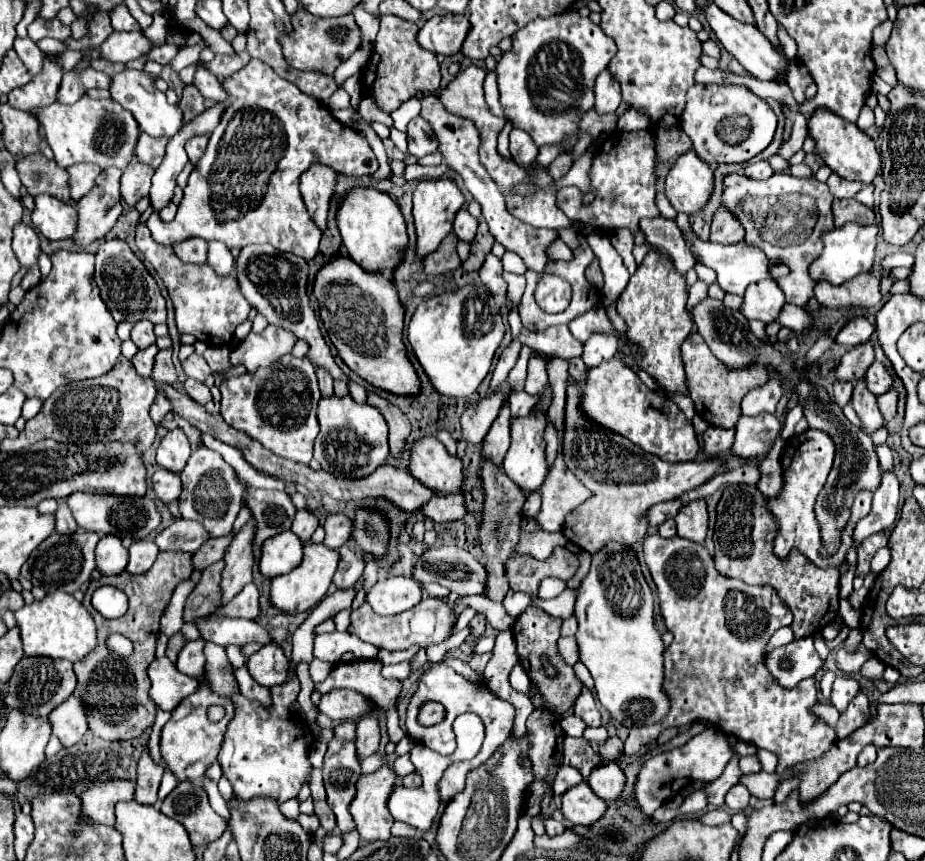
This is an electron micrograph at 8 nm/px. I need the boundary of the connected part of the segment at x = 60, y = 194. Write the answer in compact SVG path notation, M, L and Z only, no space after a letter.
M42 152L28 158L18 158L16 172L28 194L50 194L62 202L70 202L66 170L54 160L46 160Z

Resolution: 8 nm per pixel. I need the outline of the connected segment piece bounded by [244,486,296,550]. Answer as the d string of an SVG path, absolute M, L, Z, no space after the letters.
M246 486L244 504L252 510L258 522L256 538L254 538L256 550L262 546L264 540L288 530L296 514L290 496L286 496L286 492L276 492L276 490L258 490Z

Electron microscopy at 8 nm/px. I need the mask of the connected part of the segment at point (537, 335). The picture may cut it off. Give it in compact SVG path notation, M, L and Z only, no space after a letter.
M550 326L544 332L532 332L532 330L522 328L518 340L534 350L536 348L542 350L548 356L560 354L566 360L582 354L582 342L570 334L568 326Z

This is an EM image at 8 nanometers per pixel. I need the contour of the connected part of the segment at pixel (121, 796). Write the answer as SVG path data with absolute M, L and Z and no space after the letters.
M108 780L88 788L82 794L82 810L92 822L114 826L114 804L134 798L134 780Z

